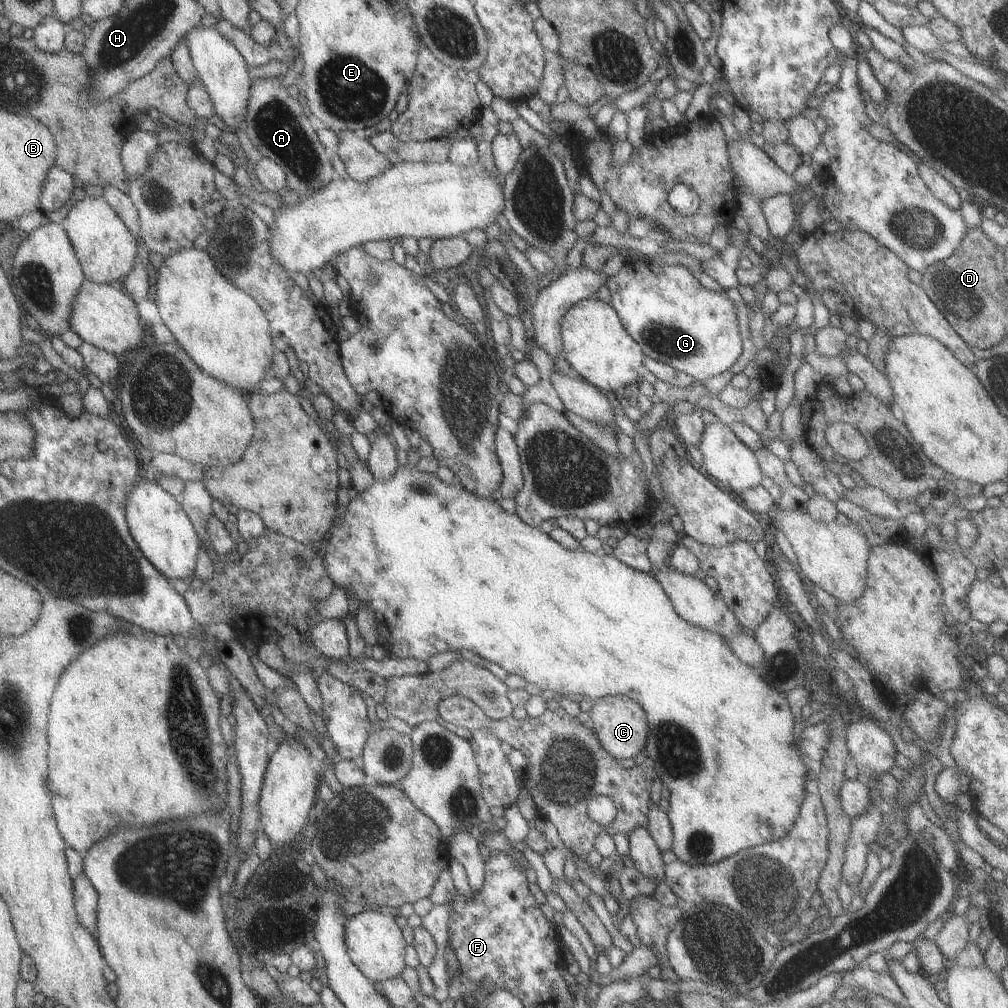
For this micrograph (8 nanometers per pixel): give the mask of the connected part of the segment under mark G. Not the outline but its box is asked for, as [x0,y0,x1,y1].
[605,259,741,380]

